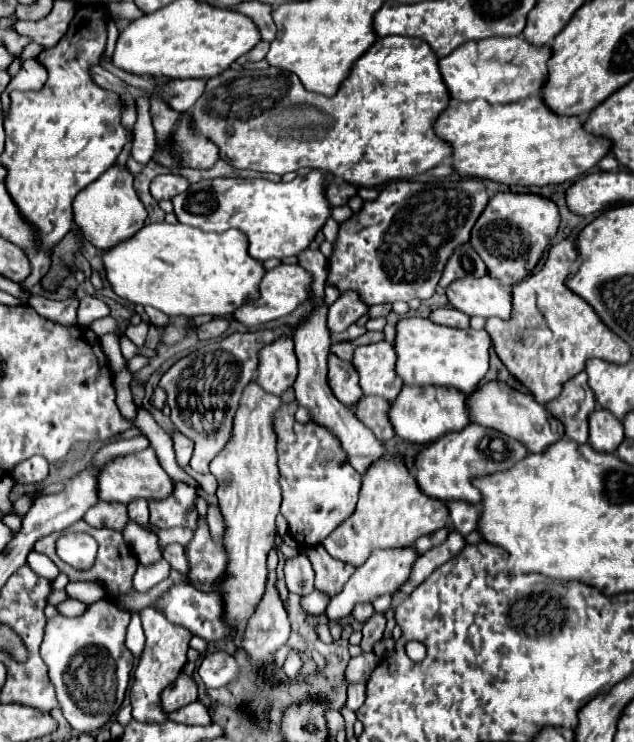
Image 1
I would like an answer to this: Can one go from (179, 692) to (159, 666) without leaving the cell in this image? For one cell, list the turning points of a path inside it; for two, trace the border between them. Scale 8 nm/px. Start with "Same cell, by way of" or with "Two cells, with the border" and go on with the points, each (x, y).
Two cells, with the border (166, 715), (163, 712), (163, 709), (160, 707), (161, 692), (163, 692), (163, 690), (167, 686), (174, 684), (182, 673)

